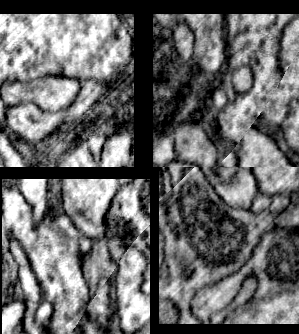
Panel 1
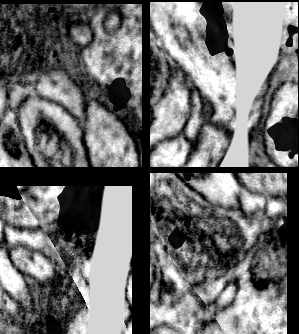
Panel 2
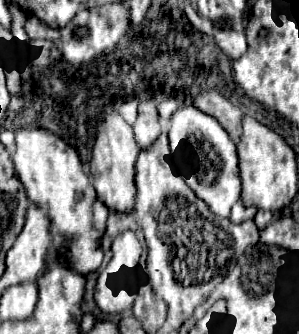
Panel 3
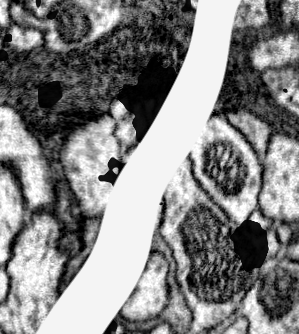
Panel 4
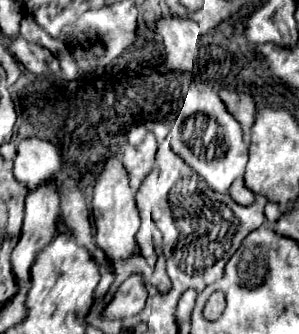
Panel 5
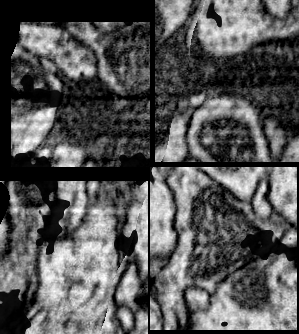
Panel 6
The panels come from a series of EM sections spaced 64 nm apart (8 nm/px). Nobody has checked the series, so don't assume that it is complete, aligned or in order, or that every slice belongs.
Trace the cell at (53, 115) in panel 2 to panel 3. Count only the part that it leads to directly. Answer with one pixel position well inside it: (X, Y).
(214, 175)

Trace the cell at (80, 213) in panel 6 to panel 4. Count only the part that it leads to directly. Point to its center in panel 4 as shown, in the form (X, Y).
(6, 222)

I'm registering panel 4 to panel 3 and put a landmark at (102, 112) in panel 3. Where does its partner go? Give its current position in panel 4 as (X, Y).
(79, 101)

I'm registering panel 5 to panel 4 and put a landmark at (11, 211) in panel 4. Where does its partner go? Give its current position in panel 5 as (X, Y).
(34, 242)

